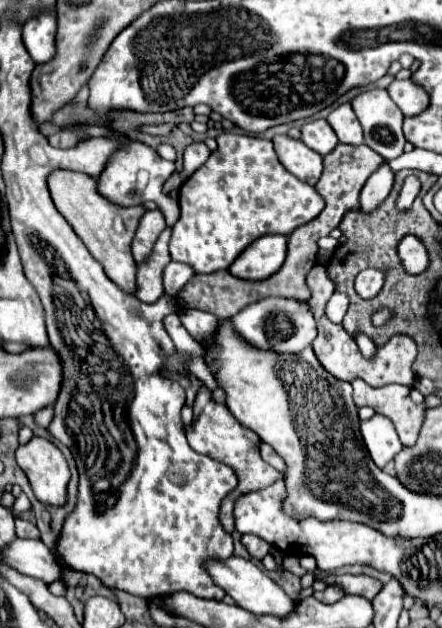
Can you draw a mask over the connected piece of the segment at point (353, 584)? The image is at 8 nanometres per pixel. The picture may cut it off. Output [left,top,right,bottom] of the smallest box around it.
[321,574,381,601]

